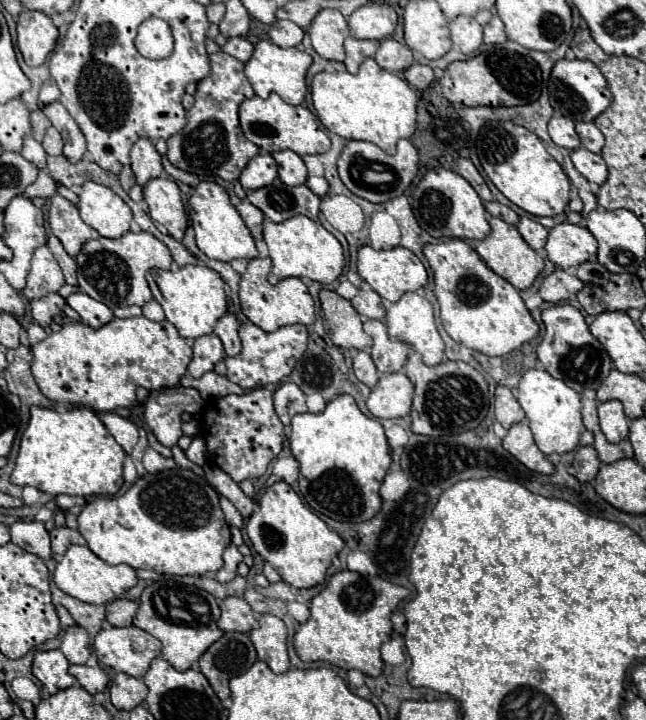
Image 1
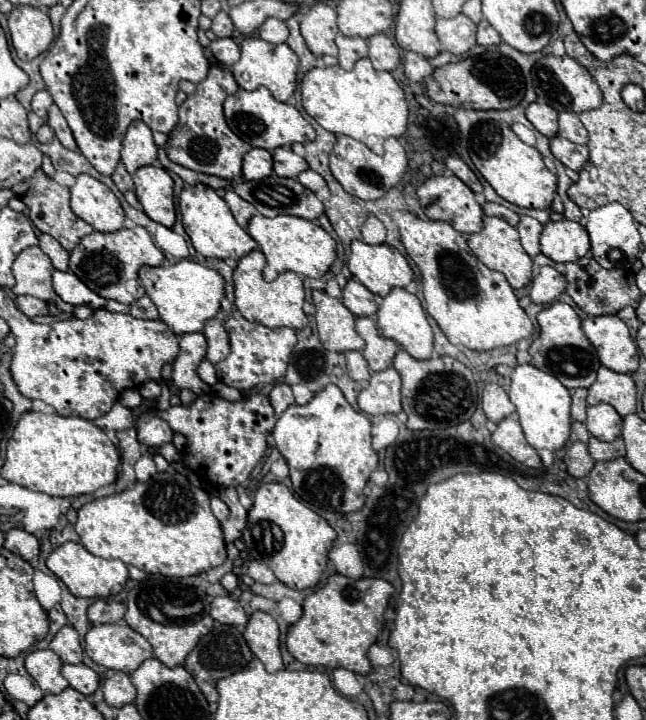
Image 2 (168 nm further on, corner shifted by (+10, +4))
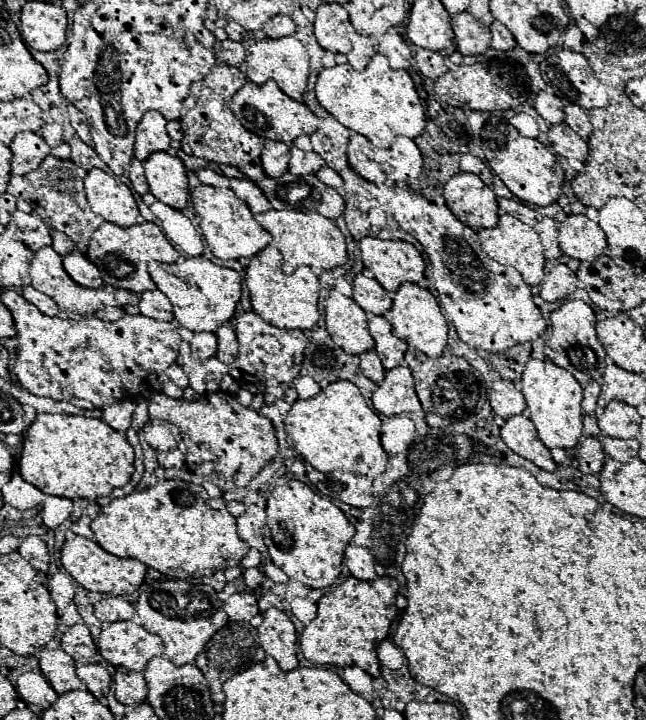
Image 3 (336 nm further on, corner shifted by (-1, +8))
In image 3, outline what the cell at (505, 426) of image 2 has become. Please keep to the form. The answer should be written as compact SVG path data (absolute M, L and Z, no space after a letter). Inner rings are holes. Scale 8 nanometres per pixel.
M517 413L507 419L507 423L501 427L499 437L521 457L531 459L537 467L545 471L555 471L555 461L551 457L551 451L543 445L543 441L537 437L531 421Z

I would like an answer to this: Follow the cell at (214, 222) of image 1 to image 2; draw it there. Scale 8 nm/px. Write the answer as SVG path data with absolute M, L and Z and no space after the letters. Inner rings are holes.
M198 183L192 187L184 187L184 191L180 193L180 213L184 229L190 235L194 249L204 257L238 261L244 255L248 255L250 251L258 249L258 243L236 223L226 201L222 197L218 197L218 193L208 185Z

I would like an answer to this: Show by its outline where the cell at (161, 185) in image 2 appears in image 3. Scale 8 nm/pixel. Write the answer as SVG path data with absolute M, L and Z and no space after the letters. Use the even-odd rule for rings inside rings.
M155 153L143 161L145 177L149 183L149 193L167 203L169 207L184 209L190 199L187 170L183 163L169 153Z

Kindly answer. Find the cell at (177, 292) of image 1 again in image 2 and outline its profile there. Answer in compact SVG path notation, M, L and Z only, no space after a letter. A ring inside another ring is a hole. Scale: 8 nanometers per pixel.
M182 259L174 265L162 267L142 267L140 281L146 289L146 295L156 305L160 319L176 333L200 333L204 323L216 317L220 309L220 301L224 297L224 277L218 271L212 271L196 261Z

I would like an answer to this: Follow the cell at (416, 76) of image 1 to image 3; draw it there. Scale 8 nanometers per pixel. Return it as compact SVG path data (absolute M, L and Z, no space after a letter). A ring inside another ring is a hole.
M417 49L415 51L415 63L421 75L425 75L427 79L437 79L439 75L443 75L447 71L447 63L445 57L441 57L435 51L429 49Z

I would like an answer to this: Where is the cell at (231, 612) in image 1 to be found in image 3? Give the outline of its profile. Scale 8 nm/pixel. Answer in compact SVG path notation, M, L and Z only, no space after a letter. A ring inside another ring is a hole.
M237 589L233 595L229 595L223 603L223 609L227 611L231 621L247 621L259 613L257 599L247 589Z

